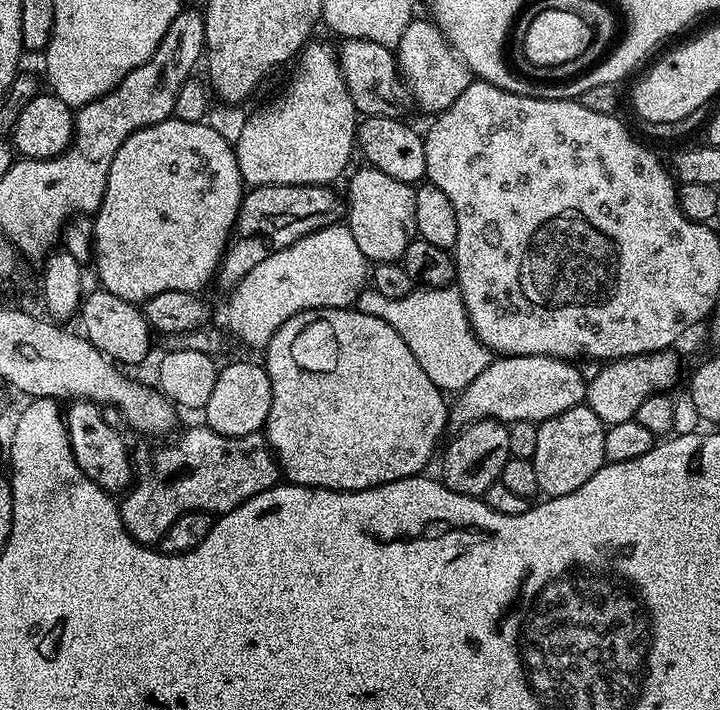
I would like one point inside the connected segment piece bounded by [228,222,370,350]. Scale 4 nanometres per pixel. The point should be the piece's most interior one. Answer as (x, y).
(324, 269)

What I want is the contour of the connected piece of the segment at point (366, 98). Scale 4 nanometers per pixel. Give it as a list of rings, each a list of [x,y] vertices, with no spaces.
[[[344,40],[341,45],[338,48],[340,73],[346,82],[346,90],[350,90],[357,113],[361,117],[399,117],[404,108],[404,96],[406,100],[406,89],[400,79],[400,70],[396,67],[395,51],[387,44],[365,40]]]

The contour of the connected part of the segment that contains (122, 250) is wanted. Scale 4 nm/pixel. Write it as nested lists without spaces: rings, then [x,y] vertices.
[[[169,118],[158,122],[149,128],[138,130],[122,142],[118,154],[114,154],[114,162],[110,166],[110,174],[106,182],[106,194],[102,198],[102,206],[94,213],[92,226],[92,243],[94,245],[94,265],[99,287],[106,289],[110,294],[118,294],[118,298],[126,298],[131,304],[139,305],[141,302],[154,298],[154,294],[166,294],[166,290],[179,292],[199,293],[200,288],[207,286],[217,275],[220,259],[224,256],[224,248],[228,245],[228,238],[232,235],[232,227],[236,225],[240,203],[244,200],[246,185],[242,174],[238,170],[238,158],[233,145],[218,134],[207,122],[182,122]]]

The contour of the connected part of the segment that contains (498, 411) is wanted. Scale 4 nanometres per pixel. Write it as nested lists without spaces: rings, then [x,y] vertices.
[[[497,355],[486,366],[486,370],[482,370],[482,374],[478,374],[478,378],[474,378],[474,382],[470,382],[470,386],[466,386],[451,401],[451,423],[456,424],[456,426],[463,426],[473,424],[475,420],[499,420],[500,423],[509,426],[515,426],[516,423],[536,426],[541,420],[549,420],[566,410],[581,407],[588,395],[588,386],[586,376],[583,376],[575,368],[576,366],[575,363],[559,360],[553,356]]]

